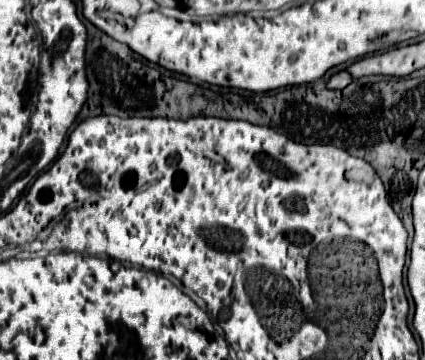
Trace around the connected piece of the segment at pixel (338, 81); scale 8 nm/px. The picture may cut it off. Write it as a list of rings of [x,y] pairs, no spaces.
[[[339,72],[339,74],[335,74],[331,80],[329,80],[329,88],[333,88],[333,90],[343,90],[347,84],[351,82],[351,74],[349,72]]]

